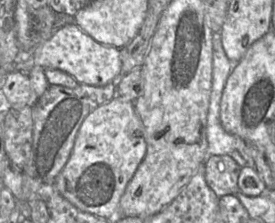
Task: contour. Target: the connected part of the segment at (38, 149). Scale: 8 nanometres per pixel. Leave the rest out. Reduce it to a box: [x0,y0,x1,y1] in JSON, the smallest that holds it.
[20,81,117,202]

